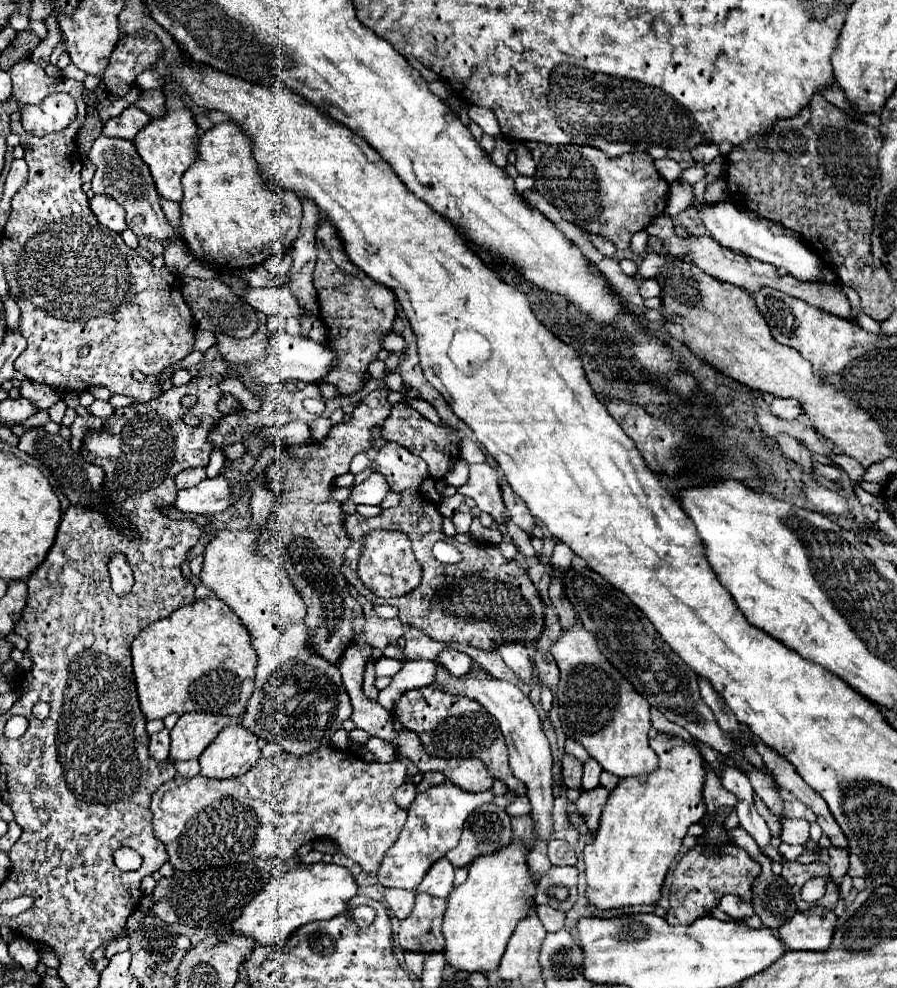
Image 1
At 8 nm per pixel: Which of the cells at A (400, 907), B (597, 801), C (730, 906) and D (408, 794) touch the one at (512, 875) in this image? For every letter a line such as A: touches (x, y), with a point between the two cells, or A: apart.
A: apart
B: apart
C: apart
D: apart

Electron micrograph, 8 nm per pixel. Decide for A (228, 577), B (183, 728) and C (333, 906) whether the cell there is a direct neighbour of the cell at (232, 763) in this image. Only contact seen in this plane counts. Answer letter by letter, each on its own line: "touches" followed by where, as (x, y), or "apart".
A: touches (251, 732)
B: touches (213, 739)
C: apart

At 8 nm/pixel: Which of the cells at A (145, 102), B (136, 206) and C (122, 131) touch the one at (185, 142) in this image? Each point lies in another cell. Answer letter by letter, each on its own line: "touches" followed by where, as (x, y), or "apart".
A: touches (164, 108)
B: touches (148, 167)
C: touches (141, 128)

